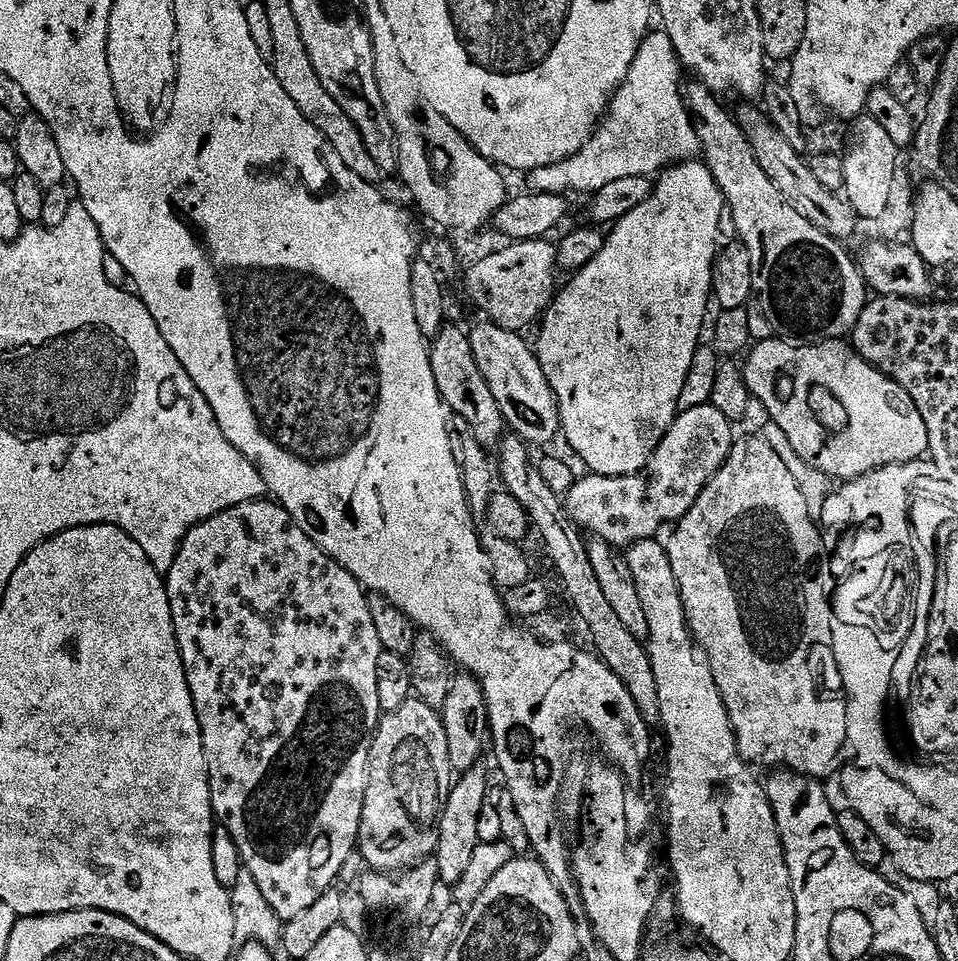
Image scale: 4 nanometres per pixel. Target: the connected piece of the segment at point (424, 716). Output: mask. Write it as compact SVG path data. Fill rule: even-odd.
M408 699L398 710L383 713L372 737L372 749L368 755L368 789L362 806L358 856L369 869L382 872L402 871L413 868L424 860L435 857L440 833L436 827L444 814L444 804L454 787L454 773L450 762L450 750L444 724L439 711L426 702Z

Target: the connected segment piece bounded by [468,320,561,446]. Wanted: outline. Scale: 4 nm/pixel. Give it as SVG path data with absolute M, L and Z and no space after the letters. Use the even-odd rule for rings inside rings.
M489 320L477 324L476 329L471 329L468 341L474 350L474 362L478 362L478 370L482 370L482 378L486 378L486 386L490 386L490 394L494 394L494 402L504 415L505 425L521 440L529 445L548 444L555 436L561 435L560 411L553 388L546 381L546 374L542 371L540 360L537 358L533 347L521 339L517 332L510 332Z

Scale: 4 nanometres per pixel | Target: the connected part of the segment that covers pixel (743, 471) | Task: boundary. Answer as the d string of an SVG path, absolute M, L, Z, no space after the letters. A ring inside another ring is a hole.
M757 434L757 435L755 435L755 436L746 436L746 437L743 437L743 438L740 438L740 439L737 439L737 440L736 440L736 441L735 441L735 443L733 443L733 446L732 446L732 453L731 453L731 454L730 454L730 455L728 455L728 461L727 461L727 462L726 462L726 463L725 463L725 464L723 464L723 465L722 465L722 467L721 467L721 468L720 468L720 469L719 469L719 470L718 470L718 474L714 474L714 478L713 478L713 479L712 479L712 480L709 480L709 481L708 481L708 485L706 485L706 486L705 486L705 488L704 488L704 489L703 489L703 490L702 490L702 494L701 494L701 495L700 495L700 497L699 497L699 498L698 498L698 502L694 502L694 506L690 506L690 510L689 510L689 511L688 511L688 513L686 513L686 515L684 515L684 517L683 517L683 518L682 518L682 519L681 519L681 520L679 520L679 522L678 522L678 523L677 523L677 524L676 524L676 525L675 525L675 527L673 527L673 528L672 528L672 529L671 529L671 532L672 532L672 531L673 531L673 532L672 532L672 537L670 537L670 538L669 538L669 540L666 540L666 547L667 547L667 550L668 550L668 557L669 557L669 558L670 558L670 566L671 566L671 567L672 567L672 569L673 569L673 570L674 570L674 578L675 578L675 579L676 579L676 581L677 581L677 582L678 582L678 590L679 590L679 591L680 591L680 597L681 597L681 598L682 598L682 606L683 606L683 607L684 607L684 613L685 613L685 614L686 614L686 618L687 618L687 619L688 619L688 628L689 628L689 629L690 629L690 630L691 630L691 631L692 631L692 634L693 634L693 637L694 637L694 640L695 640L695 643L696 643L696 644L697 644L697 645L698 645L698 648L699 648L699 651L700 651L700 652L701 652L701 653L703 653L703 655L704 655L704 656L705 656L705 657L706 657L706 663L707 663L707 666L708 666L708 668L709 668L709 670L711 670L711 671L712 671L712 677L713 677L713 678L714 678L714 682L715 682L715 683L716 683L716 685L717 685L717 686L718 686L718 690L719 690L719 691L720 691L720 697L721 697L721 698L722 698L722 702L723 702L723 703L724 703L724 705L725 705L725 706L726 706L726 710L727 710L727 711L728 711L728 717L729 717L729 718L730 718L730 722L731 722L731 723L732 723L732 729L733 729L733 730L734 730L734 734L735 734L735 735L736 735L736 745L737 745L737 746L738 746L738 750L739 750L739 751L740 751L740 756L741 756L741 757L742 757L742 758L743 758L743 759L744 759L744 763L745 763L745 764L747 764L747 765L749 765L749 766L755 766L755 767L756 767L756 768L757 768L757 769L760 769L760 768L772 768L772 769L768 769L768 770L787 770L787 771L790 771L790 772L795 772L795 773L796 773L796 766L791 766L791 764L796 764L796 762L806 762L806 748L808 748L808 734L814 734L814 732L812 732L812 728L816 728L816 710L812 710L812 708L810 708L810 706L816 706L816 697L815 697L815 691L816 691L816 660L820 660L820 649L821 649L821 646L822 646L822 637L823 637L823 634L824 634L824 611L822 611L822 610L821 610L821 609L820 609L820 599L819 599L819 598L818 598L818 592L817 592L817 591L816 591L816 590L814 590L814 589L813 589L813 588L809 588L809 586L808 586L808 582L807 582L807 580L806 580L806 564L807 564L807 563L808 563L808 562L810 562L810 561L811 561L811 560L812 560L812 558L813 558L813 556L814 556L814 555L816 555L816 551L817 551L817 545L818 545L818 544L819 544L819 542L820 542L820 529L819 529L819 527L818 527L818 524L817 524L817 521L816 521L816 520L815 520L815 519L814 519L814 512L813 512L813 516L812 516L812 512L811 512L811 510L810 510L810 509L808 509L808 500L807 500L807 498L806 498L806 497L804 497L804 496L802 496L802 497L800 497L800 487L802 487L802 484L801 484L801 481L799 481L799 480L796 480L796 478L795 478L795 474L794 474L794 472L791 472L791 471L790 471L790 470L786 470L786 466L785 466L785 464L784 464L784 463L782 463L782 458L778 458L778 457L777 457L777 456L772 456L772 457L771 457L771 460L770 460L770 462L771 462L771 463L772 463L772 472L768 472L768 468L767 468L767 466L766 466L766 465L764 465L764 464L760 464L760 463L762 463L762 462L763 462L763 460L764 460L764 456L765 456L765 457L766 457L766 454L768 454L768 453L770 453L770 442L766 442L766 441L765 441L765 440L764 440L764 438L763 438L763 435L760 435L760 434ZM752 464L760 464L760 465L758 465L758 466L757 466L757 468L756 468L756 488L752 488Z

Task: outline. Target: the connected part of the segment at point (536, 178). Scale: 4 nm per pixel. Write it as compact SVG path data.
M662 30L649 31L640 44L638 54L626 74L626 78L612 95L608 111L600 121L595 132L570 158L545 168L527 173L526 180L533 193L545 192L555 196L564 196L568 192L588 192L594 194L607 186L609 182L618 182L618 178L631 176L655 177L661 170L674 164L683 164L686 160L695 160L701 155L698 134L692 125L692 115L688 113L688 105L684 103L684 88L680 84L682 65L674 50L674 42Z

